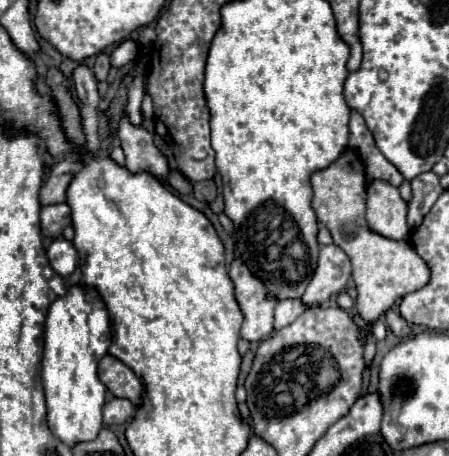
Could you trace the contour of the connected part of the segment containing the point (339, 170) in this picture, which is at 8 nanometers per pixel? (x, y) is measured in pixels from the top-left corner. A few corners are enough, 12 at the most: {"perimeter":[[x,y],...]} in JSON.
{"perimeter":[[354,148],[312,174],[312,208],[352,262],[358,314],[378,320],[428,282],[406,240],[368,228]]}

